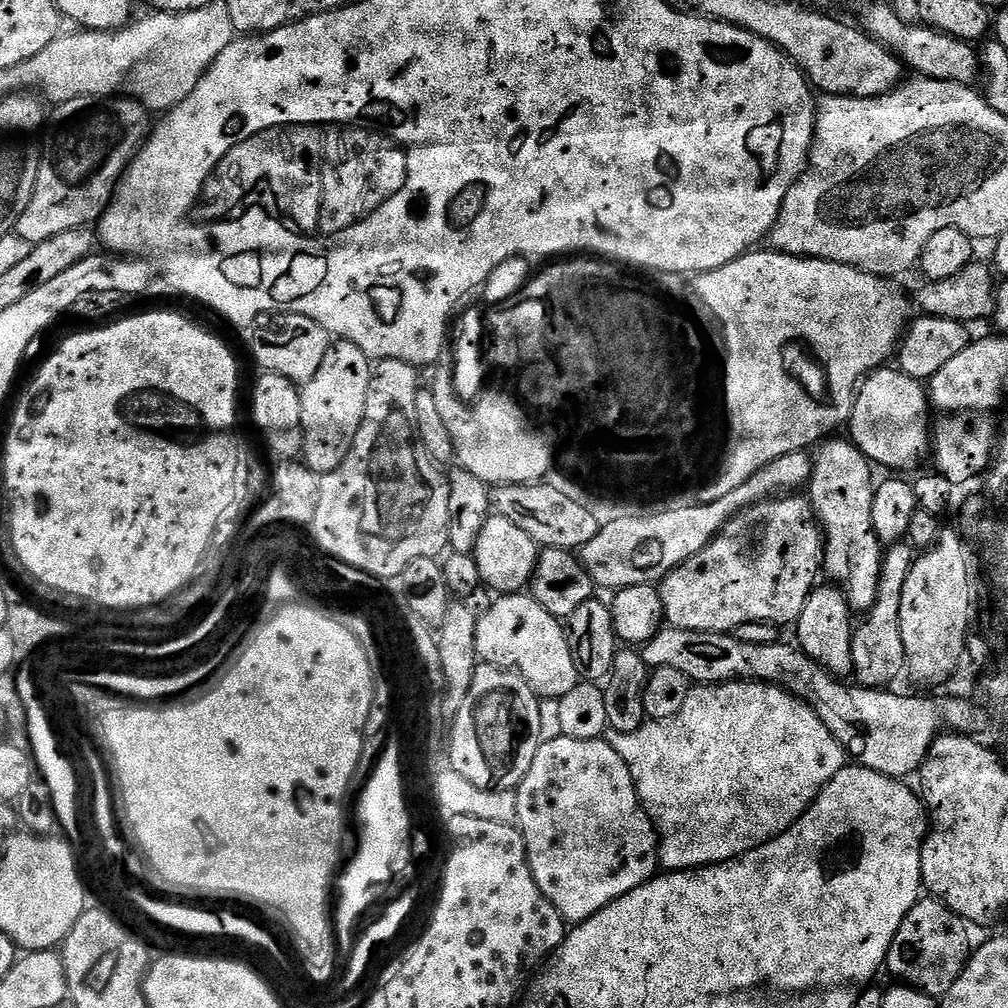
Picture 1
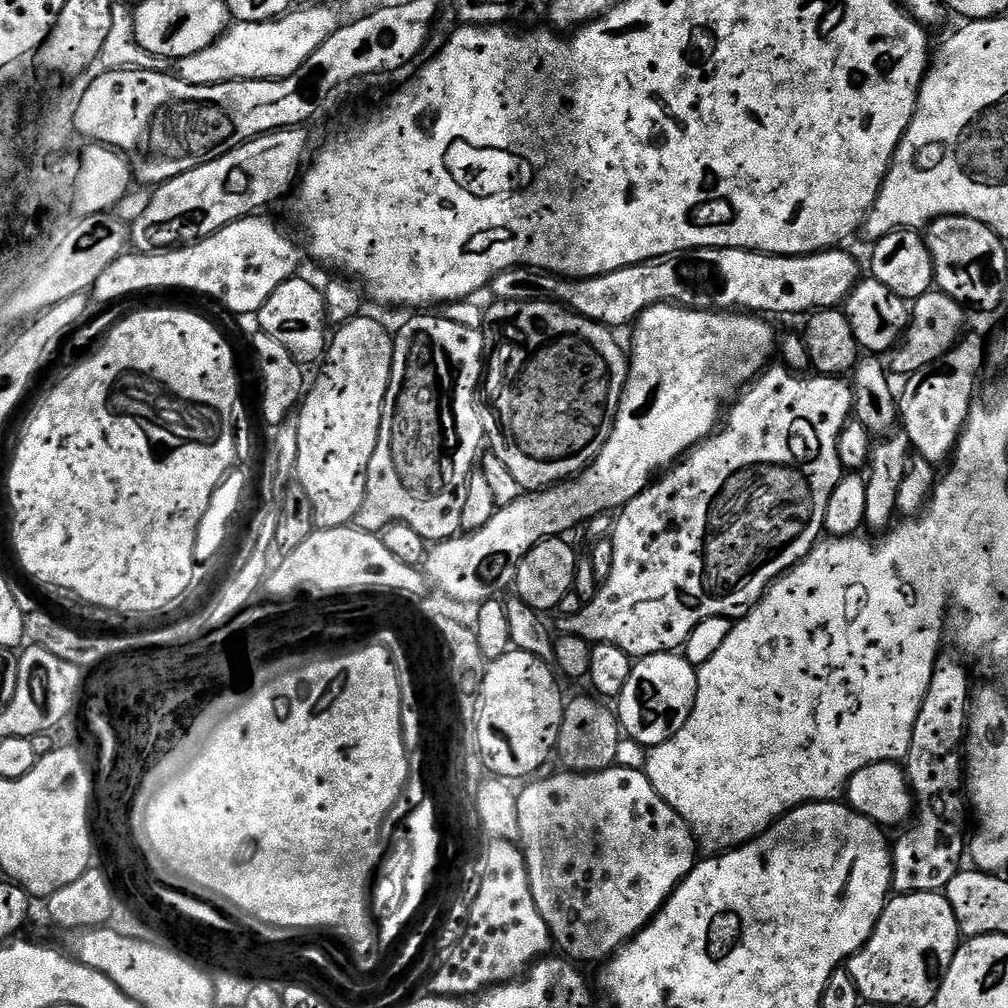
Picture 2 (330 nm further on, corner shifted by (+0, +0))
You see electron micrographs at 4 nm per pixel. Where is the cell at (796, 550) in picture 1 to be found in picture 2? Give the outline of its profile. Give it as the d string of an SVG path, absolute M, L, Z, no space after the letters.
M772 366L761 372L747 385L743 395L731 405L732 413L729 416L727 413L723 417L719 431L709 436L707 440L700 441L691 452L687 453L686 458L681 459L671 470L665 471L655 482L649 483L648 488L638 494L638 498L634 498L625 508L619 509L610 533L614 546L614 566L610 566L610 574L597 587L596 596L585 603L578 614L563 617L559 621L561 623L559 631L570 636L580 636L591 645L613 644L618 646L618 650L626 650L626 654L630 657L643 658L659 652L676 652L683 649L694 626L698 626L698 622L706 622L706 618L715 616L739 618L747 614L764 597L768 587L796 564L801 564L821 539L826 518L826 502L830 502L830 494L834 494L834 486L838 486L840 477L846 472L838 458L838 438L849 422L850 413L853 411L853 399L853 385L844 378L819 374L801 378L783 366L777 368Z

